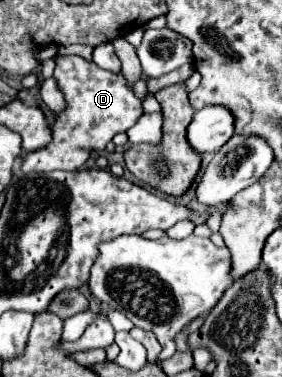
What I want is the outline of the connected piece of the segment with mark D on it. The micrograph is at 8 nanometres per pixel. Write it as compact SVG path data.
M75 55L57 57L55 79L59 81L59 89L65 93L69 107L67 111L57 113L57 119L51 125L51 143L39 151L27 153L21 165L23 173L47 173L57 169L77 171L93 149L105 149L115 133L125 133L143 115L139 109L141 99L127 85L125 77L121 73L99 69L93 61L85 61Z

